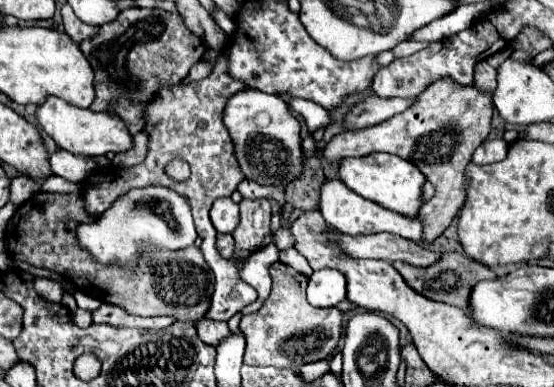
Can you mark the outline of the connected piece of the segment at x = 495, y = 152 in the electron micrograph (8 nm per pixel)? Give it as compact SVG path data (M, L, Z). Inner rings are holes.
M487 139L485 143L481 143L481 147L475 149L473 161L477 165L501 161L505 157L505 151L507 151L507 143L503 139Z

